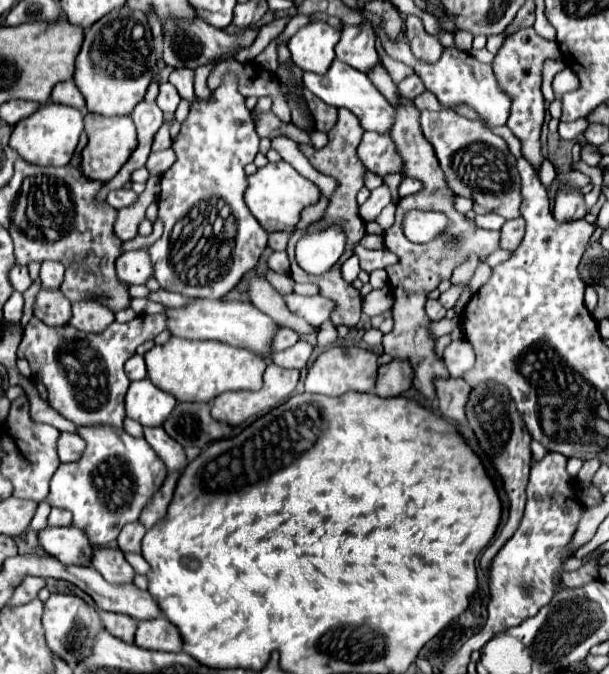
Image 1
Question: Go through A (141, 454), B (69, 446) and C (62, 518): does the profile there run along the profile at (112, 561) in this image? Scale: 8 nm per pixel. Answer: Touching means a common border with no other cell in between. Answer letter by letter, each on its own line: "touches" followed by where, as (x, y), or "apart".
A: touches (104, 545)
B: apart
C: apart

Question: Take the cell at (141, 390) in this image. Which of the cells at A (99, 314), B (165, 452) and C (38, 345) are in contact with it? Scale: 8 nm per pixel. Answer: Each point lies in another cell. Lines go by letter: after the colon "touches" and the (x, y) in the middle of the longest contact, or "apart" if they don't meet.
A: apart
B: touches (151, 426)
C: touches (124, 399)

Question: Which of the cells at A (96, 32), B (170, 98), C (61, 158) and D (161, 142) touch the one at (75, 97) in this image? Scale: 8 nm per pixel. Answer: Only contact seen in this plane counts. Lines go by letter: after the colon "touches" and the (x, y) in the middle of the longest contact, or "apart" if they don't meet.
A: touches (81, 93)
B: apart
C: touches (67, 105)
D: apart

